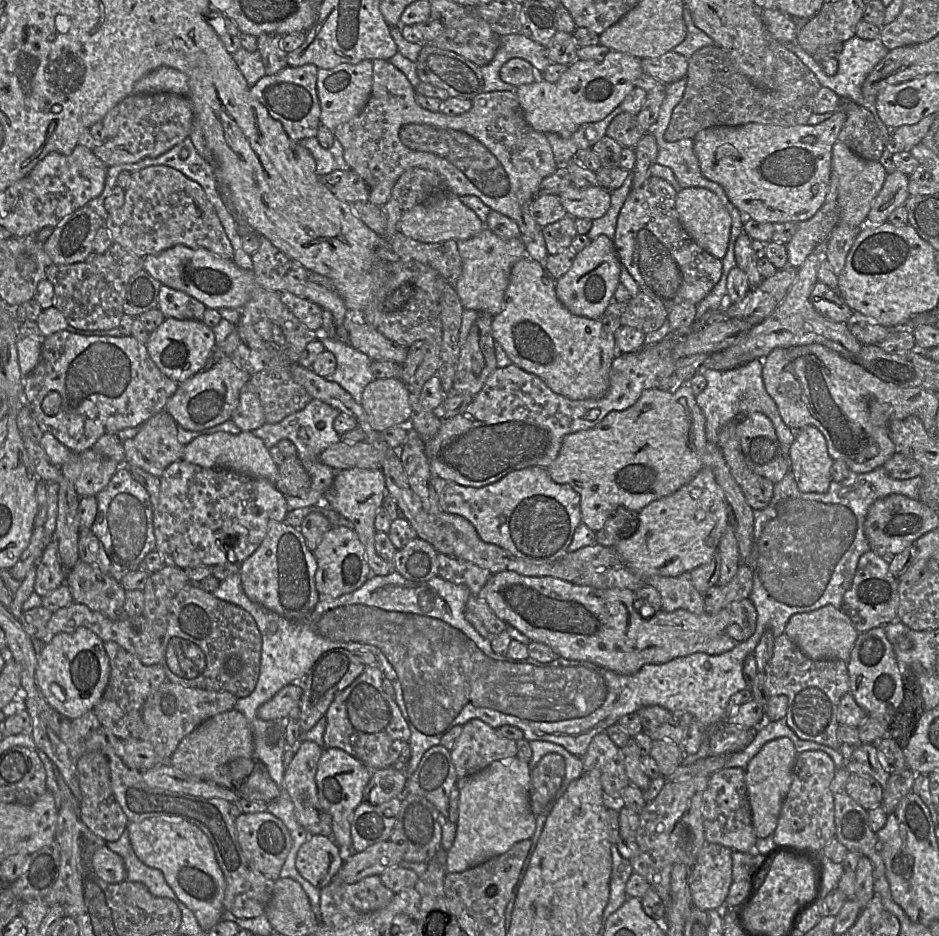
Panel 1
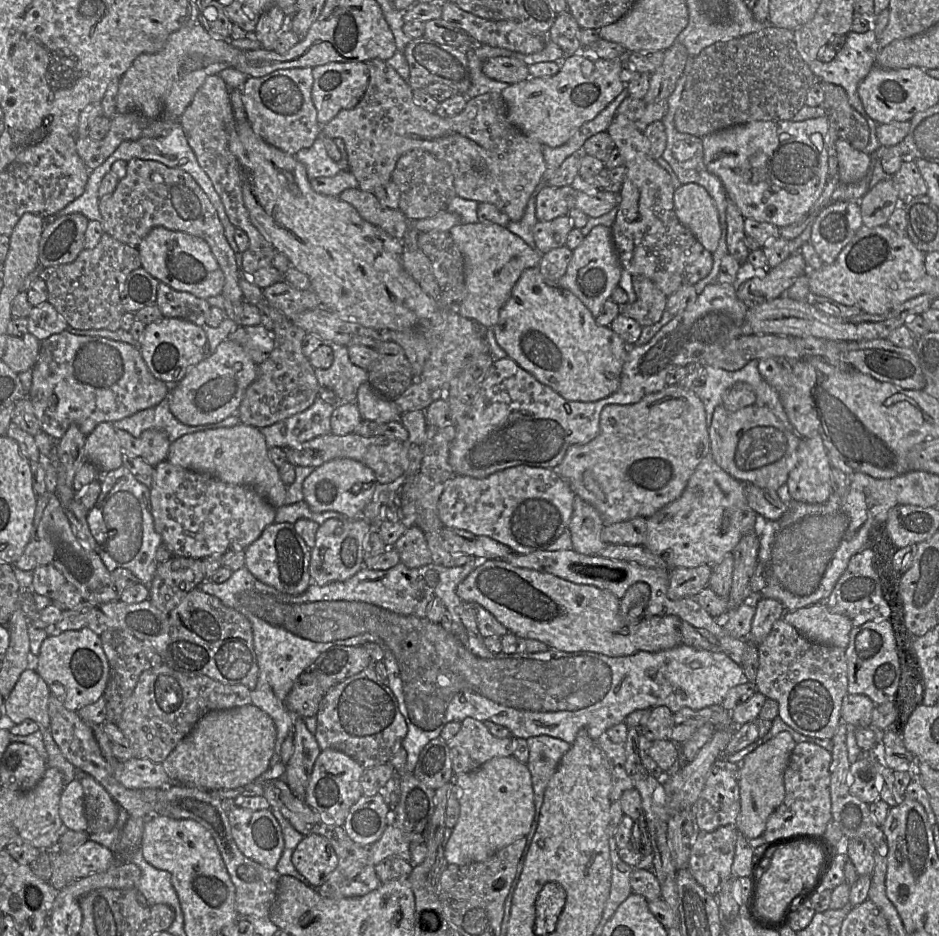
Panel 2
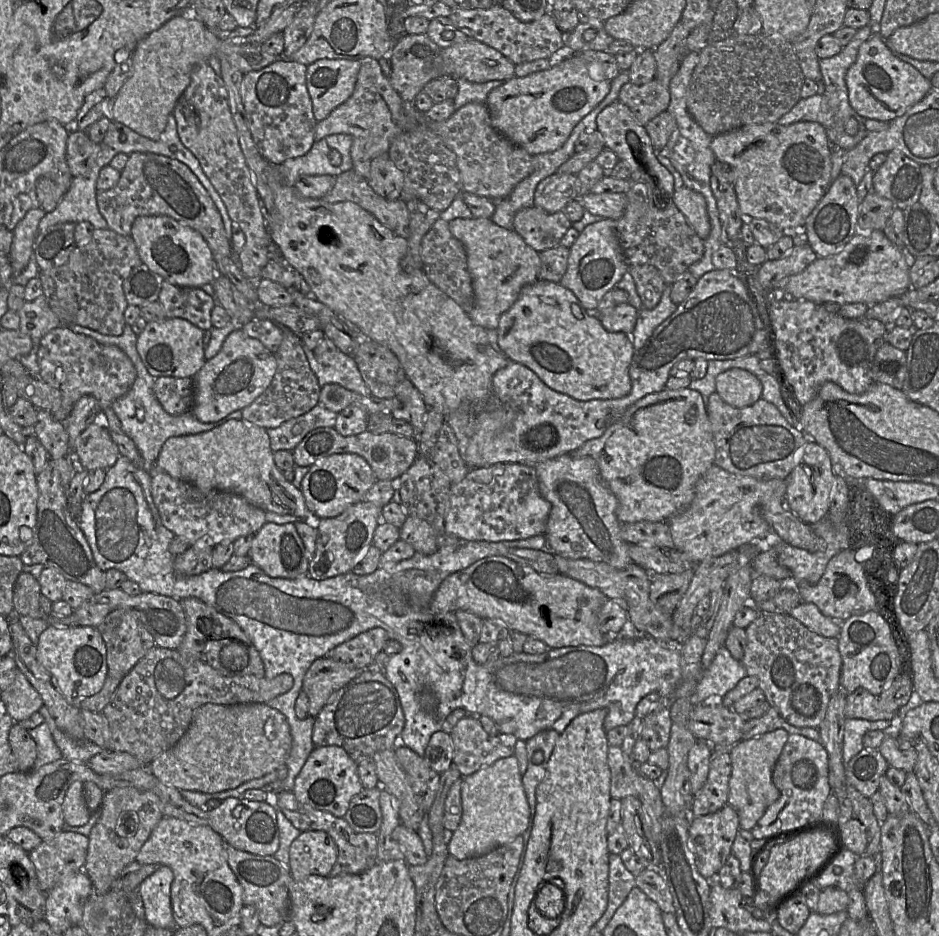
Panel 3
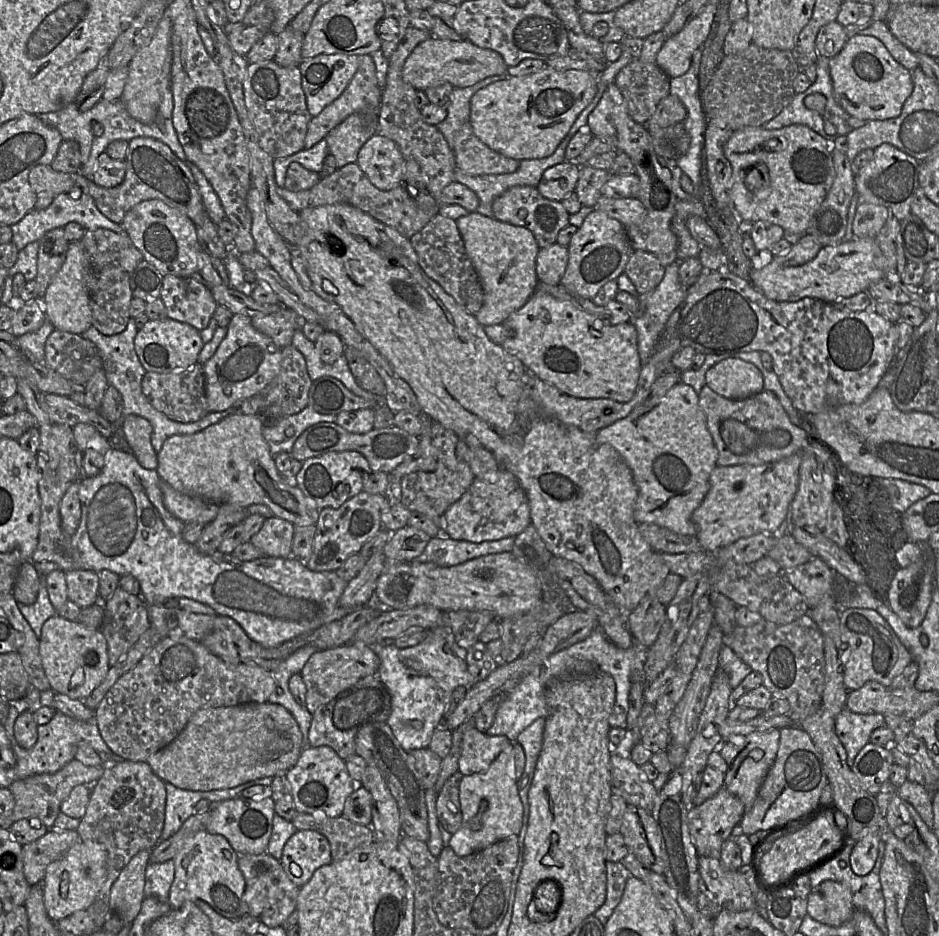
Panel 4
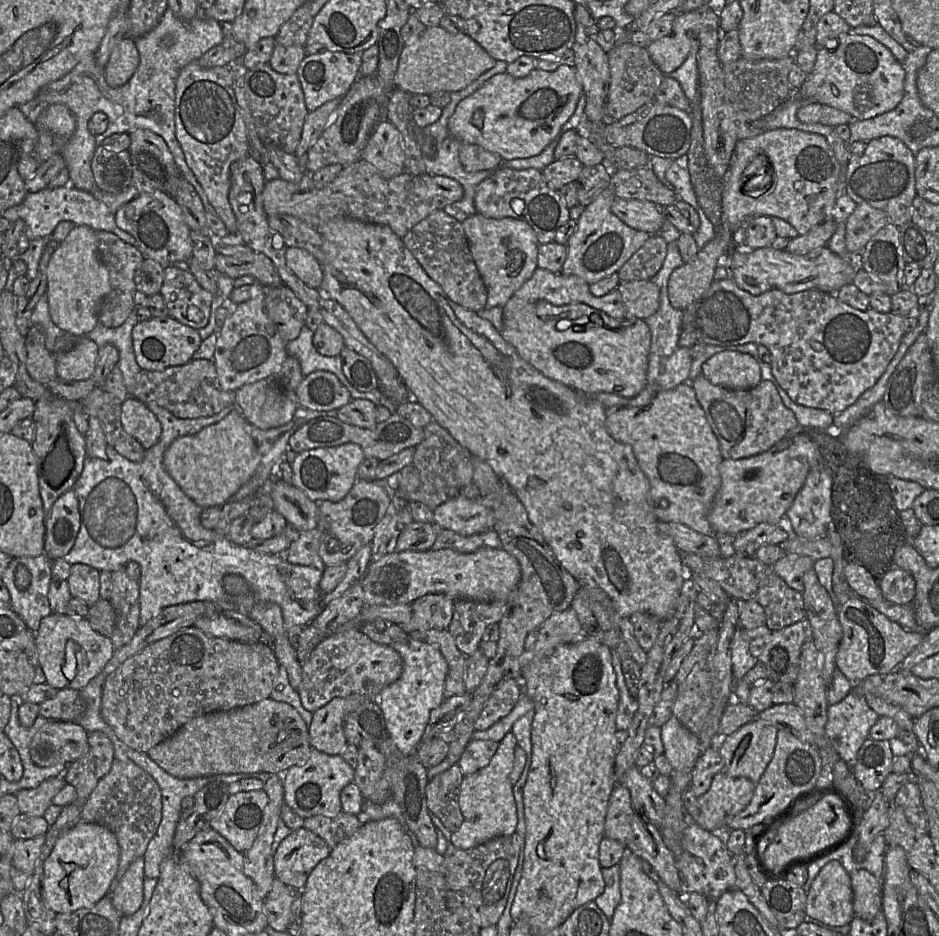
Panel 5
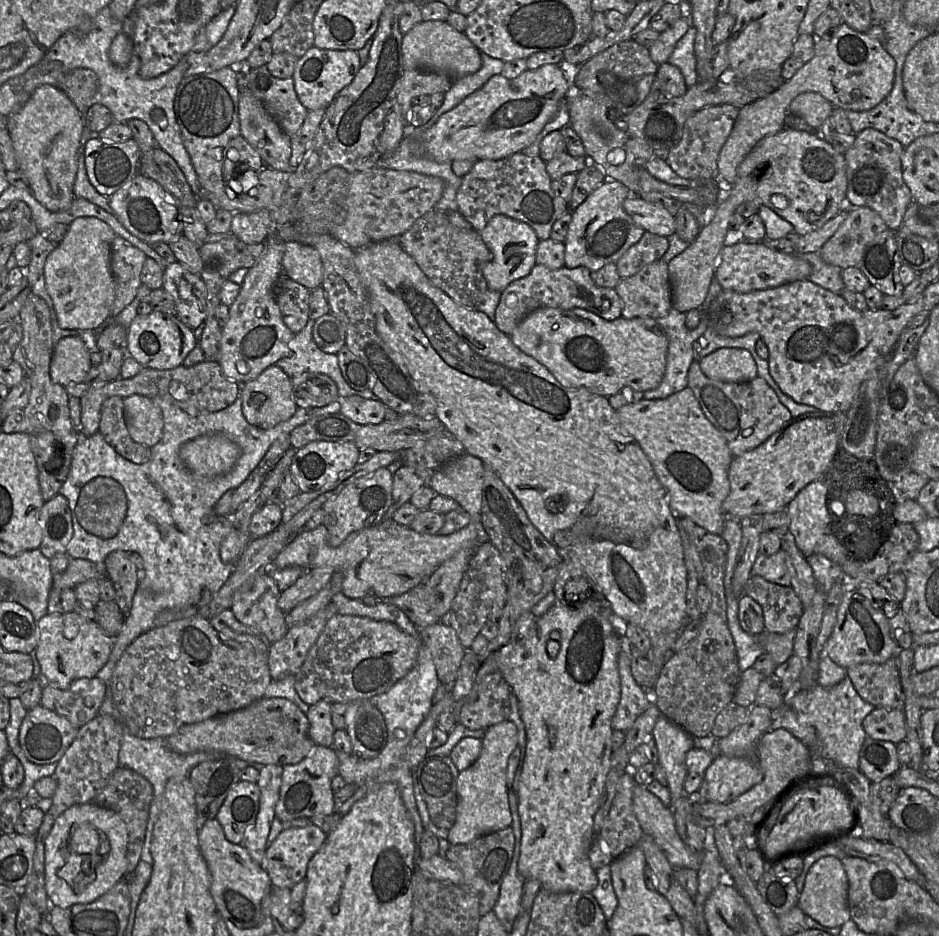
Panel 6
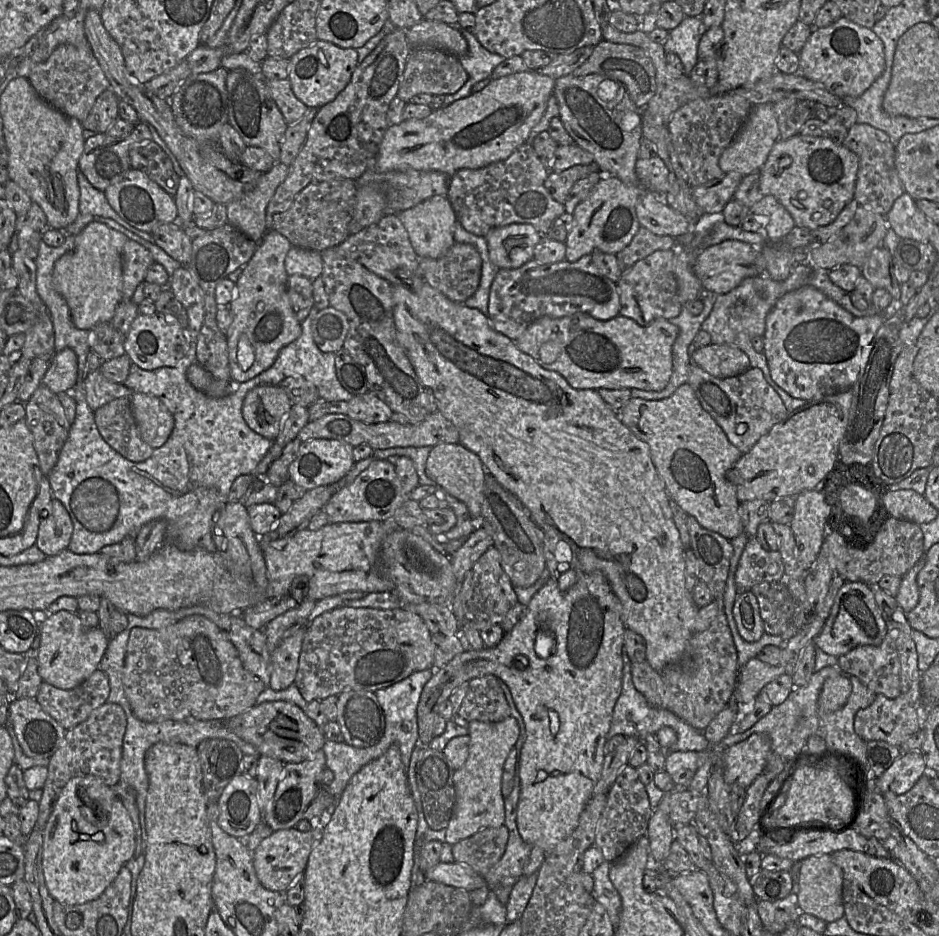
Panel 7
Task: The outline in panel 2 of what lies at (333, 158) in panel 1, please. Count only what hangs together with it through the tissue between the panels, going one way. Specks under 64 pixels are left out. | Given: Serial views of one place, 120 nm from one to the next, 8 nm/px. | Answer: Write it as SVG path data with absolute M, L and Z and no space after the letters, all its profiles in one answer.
M321 134L309 148L303 148L294 155L305 166L309 180L334 176L349 169L348 155L343 139L334 138L333 140L341 153L339 161L334 161L329 157Z

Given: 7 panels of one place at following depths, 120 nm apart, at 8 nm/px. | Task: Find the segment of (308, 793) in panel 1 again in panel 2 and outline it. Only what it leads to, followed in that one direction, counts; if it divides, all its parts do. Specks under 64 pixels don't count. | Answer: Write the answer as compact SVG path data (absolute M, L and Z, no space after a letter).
M294 715L294 725L292 728L293 735L293 753L289 758L285 769L285 782L292 793L300 800L305 799L306 789L309 778L318 755L322 751L310 731L306 728L304 718L299 715Z

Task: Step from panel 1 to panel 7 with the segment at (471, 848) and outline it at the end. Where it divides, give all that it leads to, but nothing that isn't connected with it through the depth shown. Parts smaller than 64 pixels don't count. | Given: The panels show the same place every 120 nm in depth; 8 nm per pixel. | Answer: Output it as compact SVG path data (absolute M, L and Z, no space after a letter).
M513 716L499 722L471 721L468 726L468 736L470 737L469 755L465 764L455 770L453 783L455 788L455 805L452 817L446 830L446 842L454 845L466 839L481 829L490 827L500 827L505 822L504 797L501 792L502 775L504 764L509 752L515 748L515 744L520 734L517 720Z

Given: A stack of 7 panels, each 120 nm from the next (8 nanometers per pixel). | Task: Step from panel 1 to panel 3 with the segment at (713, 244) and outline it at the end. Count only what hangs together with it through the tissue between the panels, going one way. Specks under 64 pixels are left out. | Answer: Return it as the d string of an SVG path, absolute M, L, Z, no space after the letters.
M686 186L675 190L674 203L685 216L700 239L706 239L711 231L705 197Z

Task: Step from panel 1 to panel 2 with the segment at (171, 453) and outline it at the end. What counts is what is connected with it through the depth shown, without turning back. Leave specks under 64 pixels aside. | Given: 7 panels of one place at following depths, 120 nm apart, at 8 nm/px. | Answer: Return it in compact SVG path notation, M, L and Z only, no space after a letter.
M116 429L116 435L124 452L131 456L138 456L143 458L153 467L167 459L171 441L169 440L165 431L148 429L143 431L139 437L134 437L125 430Z

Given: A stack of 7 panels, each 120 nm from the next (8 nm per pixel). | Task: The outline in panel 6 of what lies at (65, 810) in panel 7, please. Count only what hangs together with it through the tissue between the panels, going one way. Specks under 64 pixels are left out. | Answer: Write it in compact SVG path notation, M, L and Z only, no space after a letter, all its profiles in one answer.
M95 802L76 804L60 814L45 840L45 888L51 906L88 904L125 877L127 827L121 817Z

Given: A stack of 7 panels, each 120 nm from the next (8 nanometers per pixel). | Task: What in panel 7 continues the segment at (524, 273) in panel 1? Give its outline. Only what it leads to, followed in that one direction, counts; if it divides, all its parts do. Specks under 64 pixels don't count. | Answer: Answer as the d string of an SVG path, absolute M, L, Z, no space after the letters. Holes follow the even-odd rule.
M578 312L560 318L540 317L514 342L520 351L530 355L545 369L561 374L575 389L661 391L672 376L672 347L678 334L679 328L665 318L641 326L620 314L609 320L598 320ZM551 339L560 341L561 353L556 361L545 364L540 360L539 349Z

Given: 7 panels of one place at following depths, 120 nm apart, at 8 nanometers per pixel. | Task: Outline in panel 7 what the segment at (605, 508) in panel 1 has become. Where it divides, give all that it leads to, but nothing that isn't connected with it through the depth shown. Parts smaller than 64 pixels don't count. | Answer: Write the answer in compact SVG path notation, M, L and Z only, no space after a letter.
M688 383L662 400L631 398L618 412L624 425L650 446L652 461L665 482L669 501L672 498L688 515L695 517L703 528L717 532L727 540L744 532L737 487L726 478L726 473L734 467L743 453L728 440L723 429L703 409Z

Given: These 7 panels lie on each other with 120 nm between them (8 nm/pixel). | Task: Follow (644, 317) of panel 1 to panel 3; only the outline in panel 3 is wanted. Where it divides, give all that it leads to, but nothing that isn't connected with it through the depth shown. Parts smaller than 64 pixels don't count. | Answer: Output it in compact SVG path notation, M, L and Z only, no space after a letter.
M649 264L631 265L628 272L635 282L642 308L655 308L666 286L658 269Z

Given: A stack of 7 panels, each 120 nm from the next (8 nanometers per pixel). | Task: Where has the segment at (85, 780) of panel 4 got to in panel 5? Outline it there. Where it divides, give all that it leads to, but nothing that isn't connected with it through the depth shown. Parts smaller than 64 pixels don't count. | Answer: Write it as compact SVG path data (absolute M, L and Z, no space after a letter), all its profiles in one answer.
M58 775L43 781L31 789L22 789L15 795L21 814L43 816L52 804L53 797L67 784L63 775Z

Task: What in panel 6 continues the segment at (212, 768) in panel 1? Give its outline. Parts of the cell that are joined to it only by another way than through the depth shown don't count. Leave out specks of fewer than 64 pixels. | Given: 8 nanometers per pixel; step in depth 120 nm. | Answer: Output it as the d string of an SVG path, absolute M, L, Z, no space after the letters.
M262 698L241 710L184 725L167 737L166 743L170 750L178 754L211 751L249 763L282 767L299 763L316 746L310 737L307 716L285 698Z

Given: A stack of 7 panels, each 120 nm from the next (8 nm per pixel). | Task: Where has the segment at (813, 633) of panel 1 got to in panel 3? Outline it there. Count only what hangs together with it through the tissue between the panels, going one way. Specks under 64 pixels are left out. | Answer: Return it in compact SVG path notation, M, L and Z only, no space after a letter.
M802 602L790 614L812 632L827 638L838 638L841 623L823 615L813 603Z

